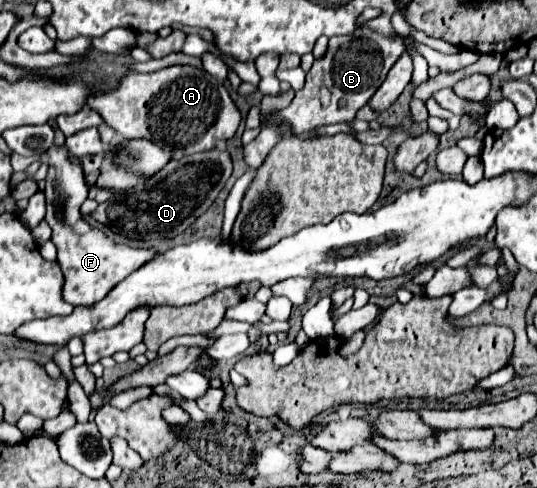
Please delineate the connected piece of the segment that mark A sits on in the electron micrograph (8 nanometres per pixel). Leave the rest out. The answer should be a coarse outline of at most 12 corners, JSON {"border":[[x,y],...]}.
{"border":[[193,66],[91,96],[125,140],[191,156],[235,136],[223,82]]}

